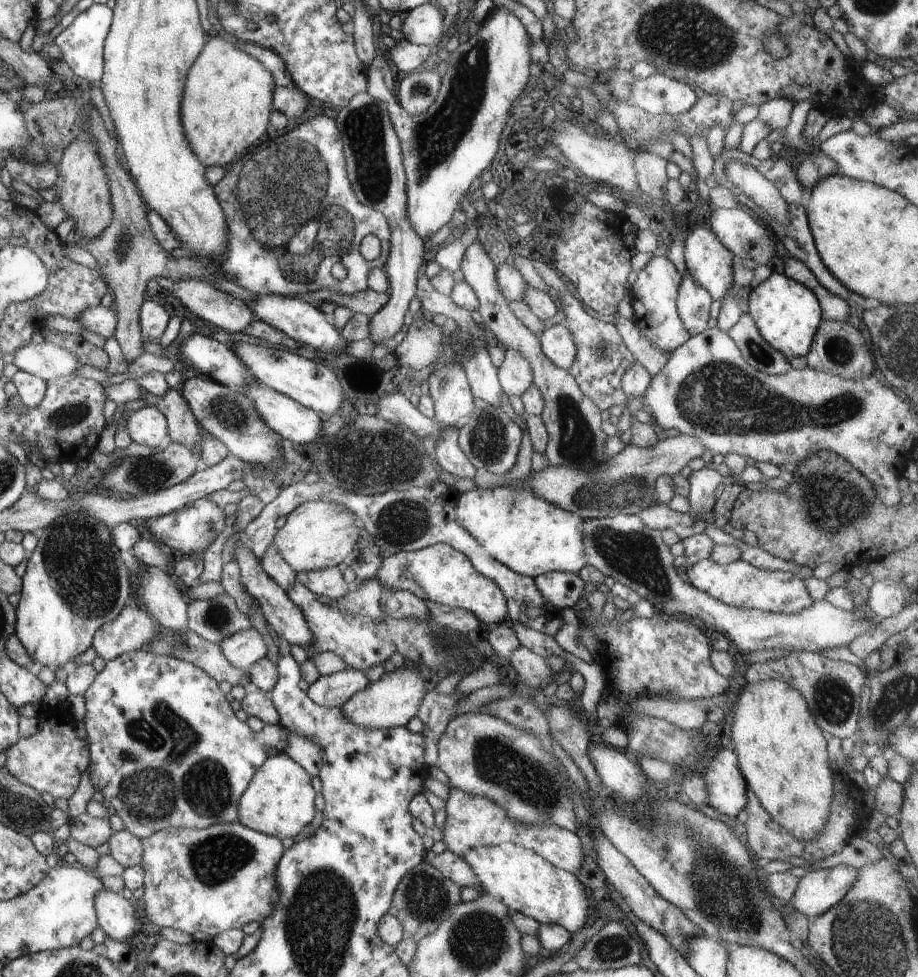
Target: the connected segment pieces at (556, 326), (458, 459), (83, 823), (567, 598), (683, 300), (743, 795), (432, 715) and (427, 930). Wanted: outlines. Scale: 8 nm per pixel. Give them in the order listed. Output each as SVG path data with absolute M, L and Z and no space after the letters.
M556 322L548 325L539 338L544 355L555 365L569 371L576 360L578 348L574 336L564 324Z
M456 426L452 428L442 427L442 436L436 445L436 460L439 466L448 472L458 476L458 478L473 479L476 468L468 461L466 454L462 452L458 444L458 430Z
M84 812L77 818L70 817L70 837L76 842L98 848L99 845L108 843L108 840L115 832L111 828L110 821L103 818L96 818Z
M560 571L546 572L533 580L544 600L560 612L576 605L585 586L577 574Z
M690 274L681 280L677 298L679 318L691 336L701 334L713 324L710 306L715 300Z
M718 748L707 766L700 771L706 782L710 806L725 816L738 816L746 808L748 788L737 755L732 750Z
M436 688L428 690L417 713L417 717L424 724L421 736L424 738L423 762L426 765L439 765L438 741L448 722L454 719L456 714L458 714L458 701L454 695L445 696L436 692Z
M423 861L408 871L396 888L392 906L388 913L400 920L404 928L404 938L418 943L420 938L432 934L448 914L452 914L452 906L461 902L461 887L452 880L446 879L434 866Z

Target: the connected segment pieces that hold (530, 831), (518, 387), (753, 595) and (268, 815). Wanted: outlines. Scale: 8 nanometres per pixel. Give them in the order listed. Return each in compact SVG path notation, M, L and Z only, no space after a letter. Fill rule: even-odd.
M450 788L450 796L445 803L446 822L444 823L444 836L442 842L446 848L464 858L468 850L480 846L497 846L503 843L513 843L528 850L536 852L544 860L563 871L575 874L584 862L585 850L582 848L577 832L568 832L562 828L552 826L524 826L508 818L506 810L488 798L480 798L474 794L466 794L460 790Z
M504 348L506 358L498 369L500 385L508 396L521 397L533 384L532 368L514 348Z
M713 559L700 560L687 569L687 582L691 586L710 594L716 600L719 599L726 606L744 610L762 610L770 614L798 614L804 608L810 608L814 602L804 585L804 580L796 578L790 572L762 570L742 560L722 565Z
M283 752L269 758L254 774L250 785L238 798L238 821L254 831L280 840L296 837L317 814L312 776Z

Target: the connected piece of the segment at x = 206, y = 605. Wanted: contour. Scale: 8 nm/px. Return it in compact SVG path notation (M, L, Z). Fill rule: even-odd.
M226 592L212 600L191 602L188 627L203 640L218 645L224 638L253 628L248 616L236 608L236 602Z

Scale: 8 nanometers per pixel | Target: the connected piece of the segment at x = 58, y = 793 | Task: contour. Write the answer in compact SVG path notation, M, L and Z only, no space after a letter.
M42 709L39 719L38 732L34 736L20 736L15 746L2 750L6 756L5 768L21 784L34 788L38 793L49 793L54 799L67 799L78 788L78 768L80 778L82 772L90 766L90 746L80 740L74 732L74 718L70 712L47 712Z

